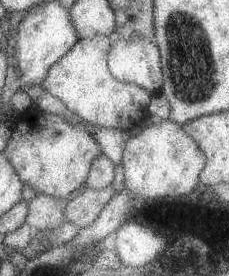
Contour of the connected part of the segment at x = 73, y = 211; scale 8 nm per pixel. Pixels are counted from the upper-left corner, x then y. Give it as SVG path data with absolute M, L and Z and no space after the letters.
M108 185L103 189L88 187L78 197L70 200L65 210L65 221L81 229L91 225L103 211L103 208L115 195L114 187Z

